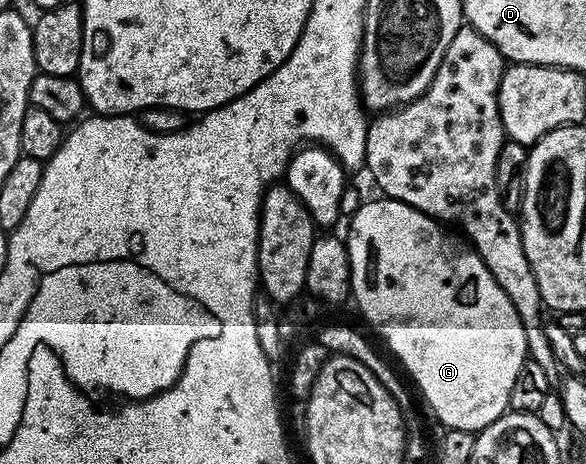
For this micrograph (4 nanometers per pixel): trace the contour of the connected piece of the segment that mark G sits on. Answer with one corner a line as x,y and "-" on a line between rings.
387,197
379,198
372,199
369,203
368,200
361,202
359,209
350,219
352,228
349,229
348,235
346,234
346,242
352,266
351,298
354,303
356,299
361,313
368,318
369,325
384,338
385,345
400,358
401,365
408,370
409,377
416,382
417,389
424,394
424,399
432,406
433,413
445,423
443,426
453,431
478,433
509,410
508,402
510,401
510,389
514,386
514,377
518,377
518,369
522,369
525,359
529,358
522,321
518,317
514,305
510,305
510,297
506,297
506,293
500,288
498,281
494,281
490,269
486,269
480,254
463,238
455,239
448,232
451,230
445,229
437,220
402,201

